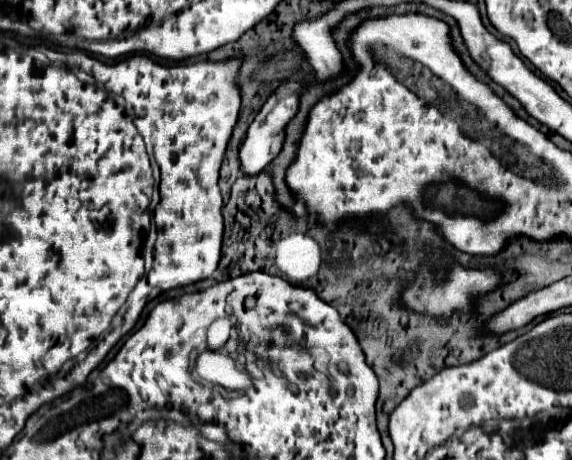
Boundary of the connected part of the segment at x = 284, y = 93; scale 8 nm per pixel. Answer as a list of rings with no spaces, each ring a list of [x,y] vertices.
[[[284,82],[282,86],[278,86],[270,98],[264,102],[264,106],[260,108],[260,112],[256,114],[254,122],[248,126],[244,140],[240,144],[238,150],[238,160],[240,160],[240,170],[246,176],[256,176],[260,174],[282,150],[282,142],[284,142],[284,126],[290,122],[290,118],[294,118],[294,114],[298,112],[298,96],[302,92],[300,82]]]

